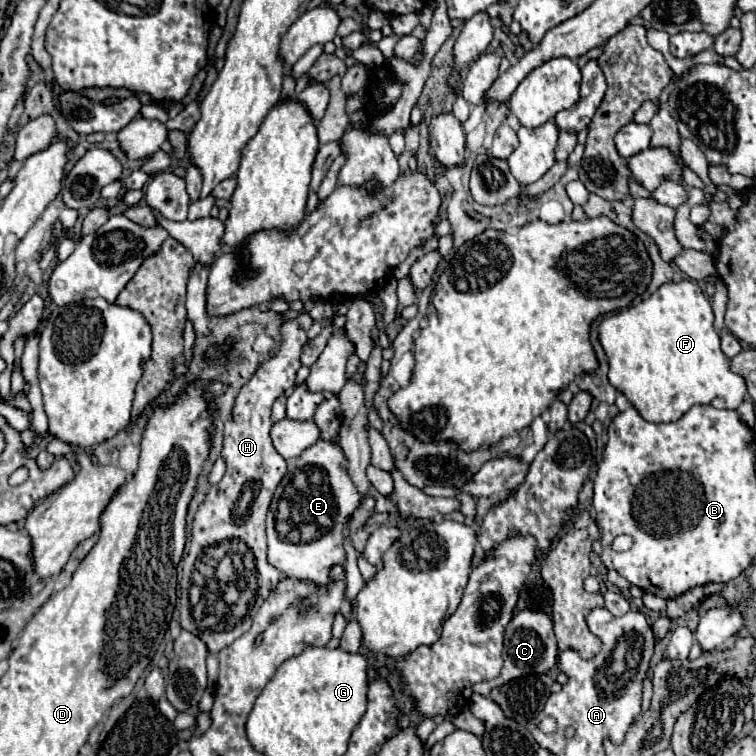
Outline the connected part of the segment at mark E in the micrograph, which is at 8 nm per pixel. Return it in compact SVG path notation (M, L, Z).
M318 442L302 456L288 460L288 472L278 484L266 518L268 562L284 576L326 584L334 564L346 562L342 546L342 524L360 506L340 444Z

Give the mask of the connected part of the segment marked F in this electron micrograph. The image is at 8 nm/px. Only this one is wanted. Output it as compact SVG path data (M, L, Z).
M692 280L666 282L640 304L602 318L598 338L608 356L610 384L626 394L648 422L674 422L694 404L736 410L748 394L746 384L730 372L712 324L712 306Z

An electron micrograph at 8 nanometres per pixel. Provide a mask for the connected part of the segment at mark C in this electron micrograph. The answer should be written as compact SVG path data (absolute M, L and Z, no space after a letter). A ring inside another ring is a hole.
M534 610L516 612L514 618L510 620L508 628L506 628L504 668L502 668L500 676L494 678L494 680L488 680L484 684L476 684L474 692L482 694L482 696L488 696L492 688L506 684L512 678L520 678L520 676L526 676L526 674L532 674L532 672L534 674L544 674L552 666L556 666L556 658L558 658L558 646L556 646L556 638L554 638L554 630L552 630L552 618L546 616L544 612L534 612Z

